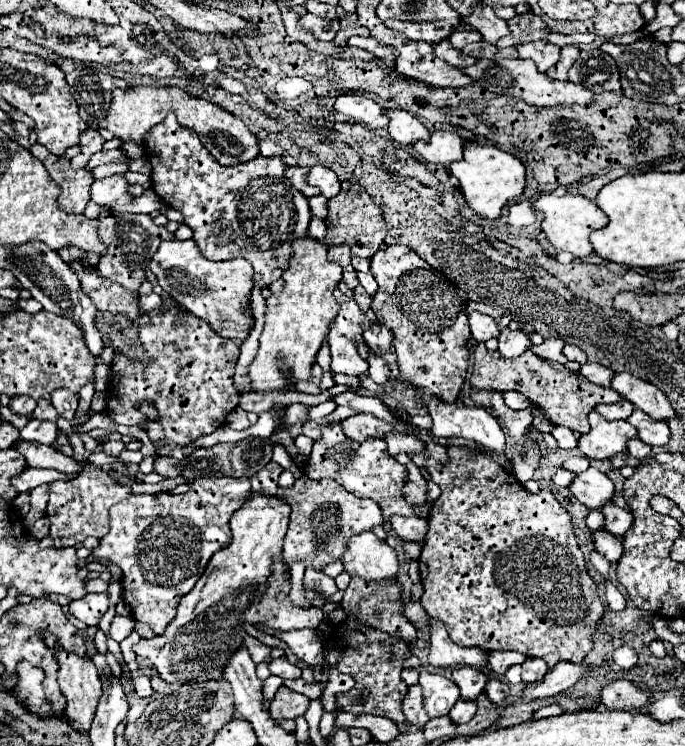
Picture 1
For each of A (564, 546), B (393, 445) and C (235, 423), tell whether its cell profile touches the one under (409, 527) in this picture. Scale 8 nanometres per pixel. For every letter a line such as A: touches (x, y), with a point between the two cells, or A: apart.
A: touches (427, 528)
B: apart
C: apart

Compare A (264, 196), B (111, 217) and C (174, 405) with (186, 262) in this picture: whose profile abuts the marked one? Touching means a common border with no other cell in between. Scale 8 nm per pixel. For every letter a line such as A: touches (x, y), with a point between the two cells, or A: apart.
A: touches (251, 265)
B: touches (157, 248)
C: touches (212, 327)

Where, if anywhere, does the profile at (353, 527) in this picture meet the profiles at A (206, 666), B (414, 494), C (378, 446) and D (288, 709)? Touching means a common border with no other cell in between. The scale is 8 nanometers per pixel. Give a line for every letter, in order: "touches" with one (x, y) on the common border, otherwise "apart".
A: touches (286, 531)
B: apart
C: touches (350, 492)
D: apart

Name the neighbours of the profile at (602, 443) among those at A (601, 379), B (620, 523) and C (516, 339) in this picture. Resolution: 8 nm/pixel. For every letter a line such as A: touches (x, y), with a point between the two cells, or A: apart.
A: apart
B: apart
C: apart

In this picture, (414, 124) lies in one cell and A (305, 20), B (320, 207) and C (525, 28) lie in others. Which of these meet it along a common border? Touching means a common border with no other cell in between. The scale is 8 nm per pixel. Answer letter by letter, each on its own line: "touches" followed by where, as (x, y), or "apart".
A: apart
B: apart
C: apart

